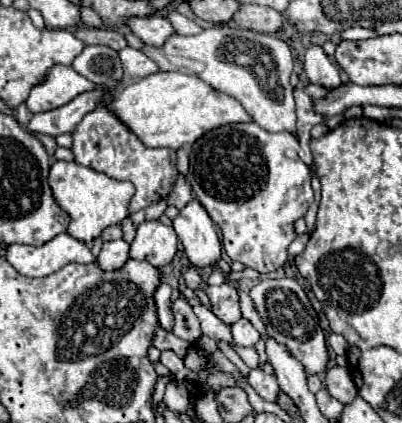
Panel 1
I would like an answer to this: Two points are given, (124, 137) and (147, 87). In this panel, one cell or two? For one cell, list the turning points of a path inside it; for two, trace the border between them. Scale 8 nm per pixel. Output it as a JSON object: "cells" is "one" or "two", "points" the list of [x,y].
{"cells":"two","points":[[115,112],[115,115],[118,115],[119,119],[122,119],[123,123],[126,123],[127,127],[130,127],[131,131],[143,143]]}

